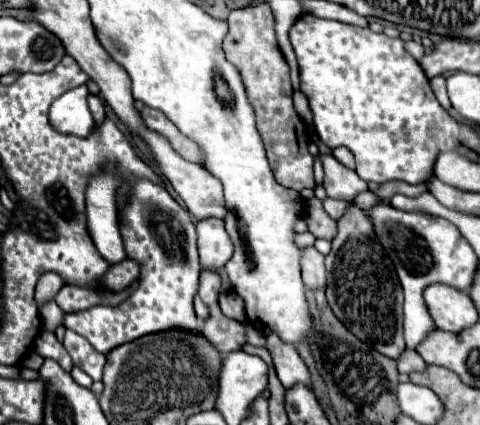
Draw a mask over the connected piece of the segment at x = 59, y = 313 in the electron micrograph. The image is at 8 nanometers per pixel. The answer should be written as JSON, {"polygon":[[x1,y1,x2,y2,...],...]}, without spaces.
{"polygon":[[49,300,41,306,41,320,43,329,50,332,63,324,63,310,55,304,55,300]]}

